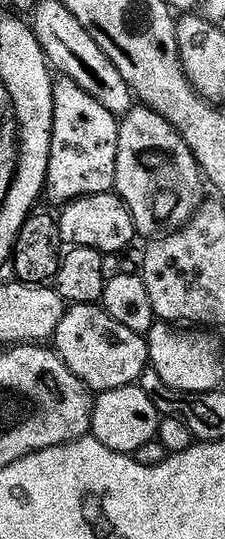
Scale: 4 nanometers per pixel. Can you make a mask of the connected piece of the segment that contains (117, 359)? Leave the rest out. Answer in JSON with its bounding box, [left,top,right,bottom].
[51,304,143,389]

